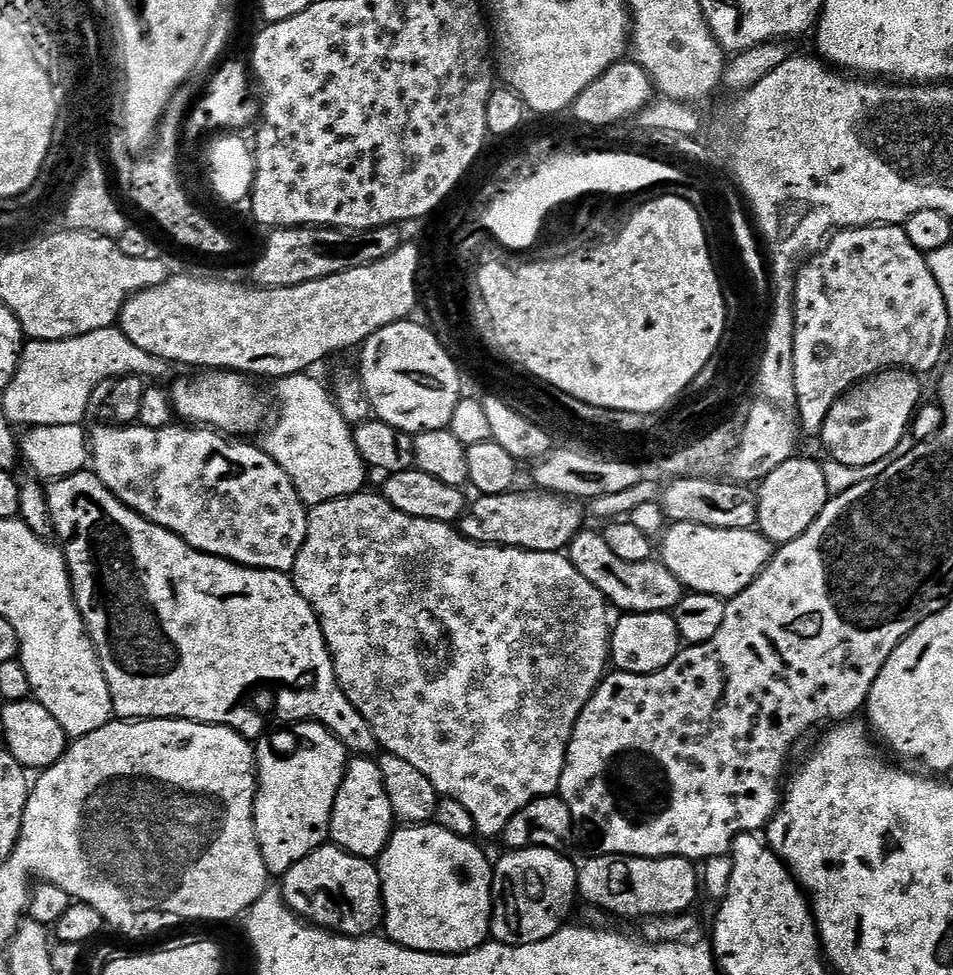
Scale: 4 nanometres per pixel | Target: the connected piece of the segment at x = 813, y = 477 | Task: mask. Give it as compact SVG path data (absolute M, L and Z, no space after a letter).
M793 454L758 484L758 531L776 546L788 544L794 538L806 534L806 530L810 530L810 526L818 518L818 514L822 514L830 499L826 490L823 463L819 459L807 460L800 455Z

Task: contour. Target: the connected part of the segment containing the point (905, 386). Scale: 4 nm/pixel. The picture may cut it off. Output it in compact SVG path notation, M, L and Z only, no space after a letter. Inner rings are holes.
M890 368L887 372L877 372L875 376L869 376L845 392L839 402L828 411L824 429L819 434L819 439L824 440L827 455L842 462L842 466L870 466L879 460L888 460L898 442L902 442L902 438L909 435L910 425L921 407L920 380L917 373L906 368Z

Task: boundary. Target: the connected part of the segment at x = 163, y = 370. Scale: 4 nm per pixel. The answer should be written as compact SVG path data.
M118 326L65 340L28 340L20 350L16 373L2 389L2 411L12 425L24 424L25 429L84 424L84 415L100 384L131 375L164 382L160 380L166 379L171 372L174 372L171 362L146 354L146 350L138 350L138 346L134 346Z

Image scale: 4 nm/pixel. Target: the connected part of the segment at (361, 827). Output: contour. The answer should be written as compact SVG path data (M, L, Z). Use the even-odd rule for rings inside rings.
M367 756L349 759L332 811L331 843L337 848L346 849L350 854L361 856L363 860L375 861L384 852L393 831L392 807L390 798L386 798L386 786L382 782L379 763Z

